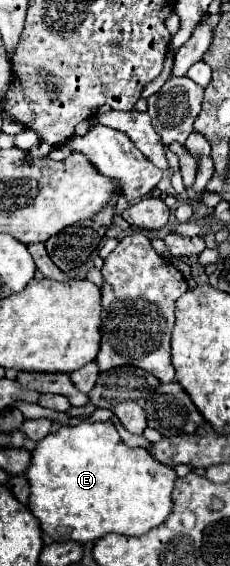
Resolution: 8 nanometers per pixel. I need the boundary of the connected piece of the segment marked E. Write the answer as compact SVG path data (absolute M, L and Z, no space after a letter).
M111 421L105 423L79 423L75 427L59 427L45 439L37 441L31 451L31 463L25 471L29 483L29 509L39 519L43 533L55 543L91 543L107 533L139 537L149 529L161 525L171 513L171 491L177 479L173 467L155 463L141 447L127 447Z

